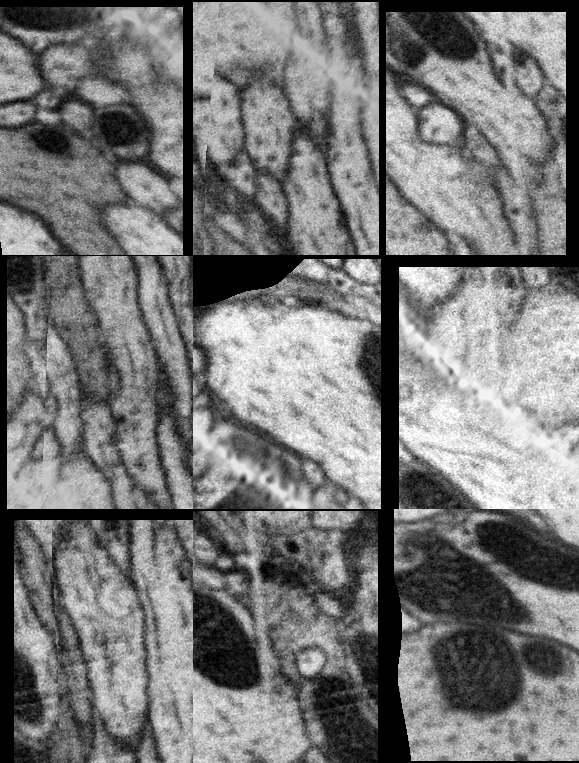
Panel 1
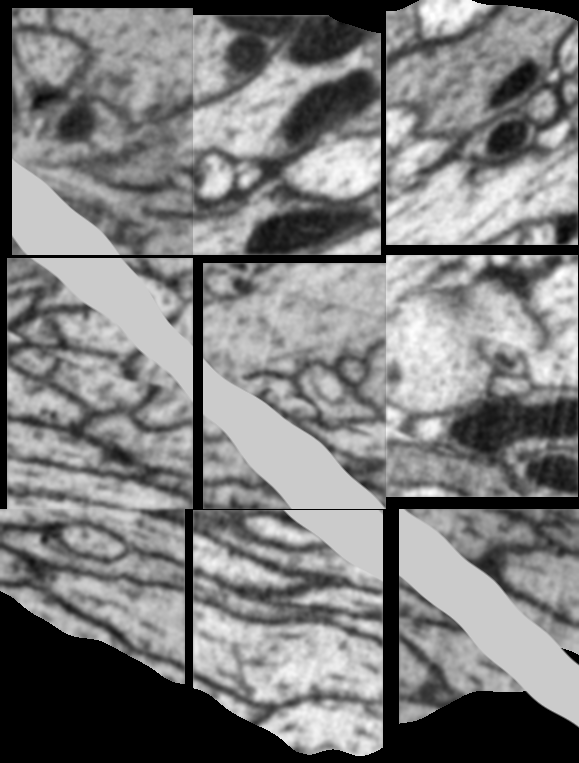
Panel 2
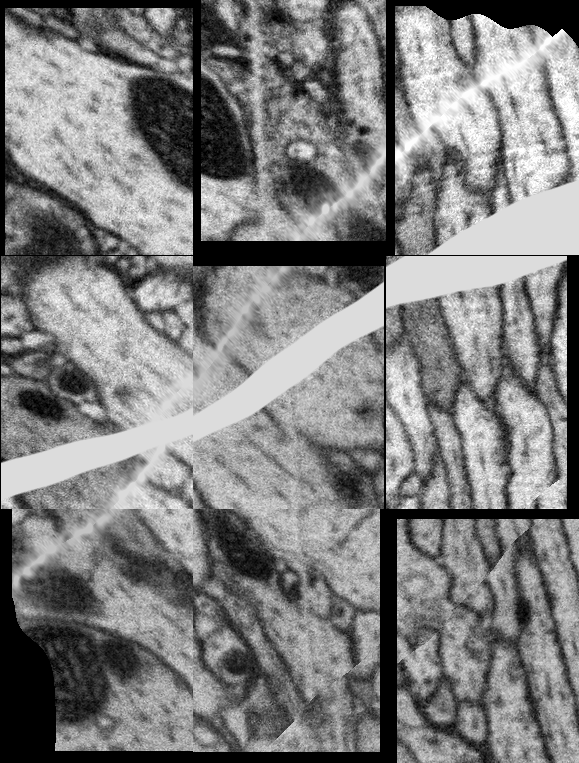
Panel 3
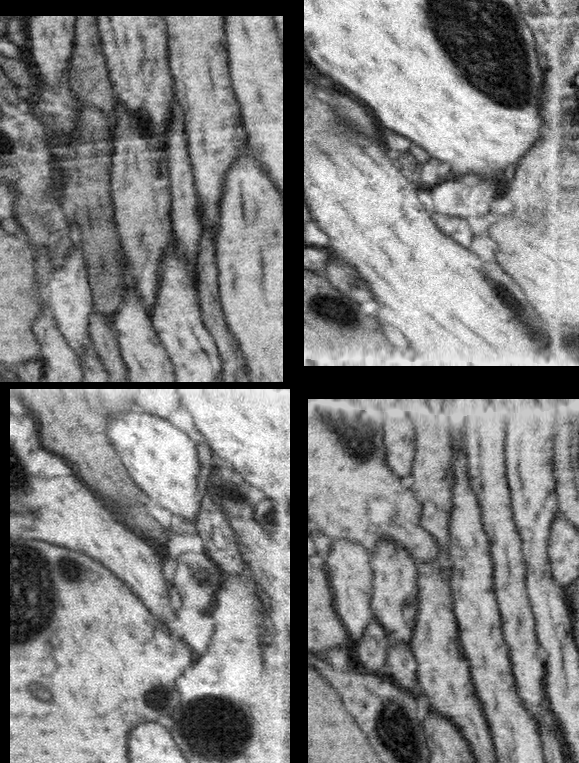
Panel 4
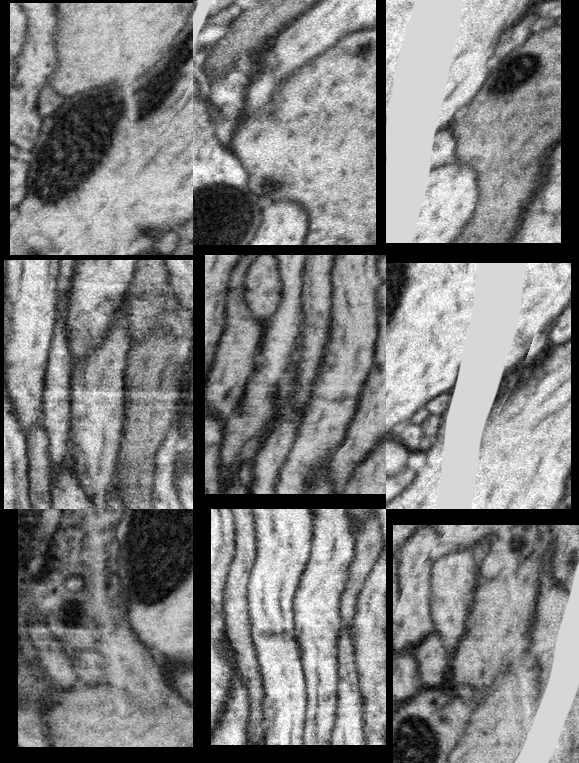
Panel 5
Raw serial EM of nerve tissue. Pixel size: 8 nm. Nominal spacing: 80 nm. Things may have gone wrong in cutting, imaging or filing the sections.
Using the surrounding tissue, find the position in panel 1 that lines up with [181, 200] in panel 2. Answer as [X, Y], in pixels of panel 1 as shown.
[482, 157]

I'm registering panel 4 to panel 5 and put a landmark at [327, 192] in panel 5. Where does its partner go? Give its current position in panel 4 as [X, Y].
[103, 708]

